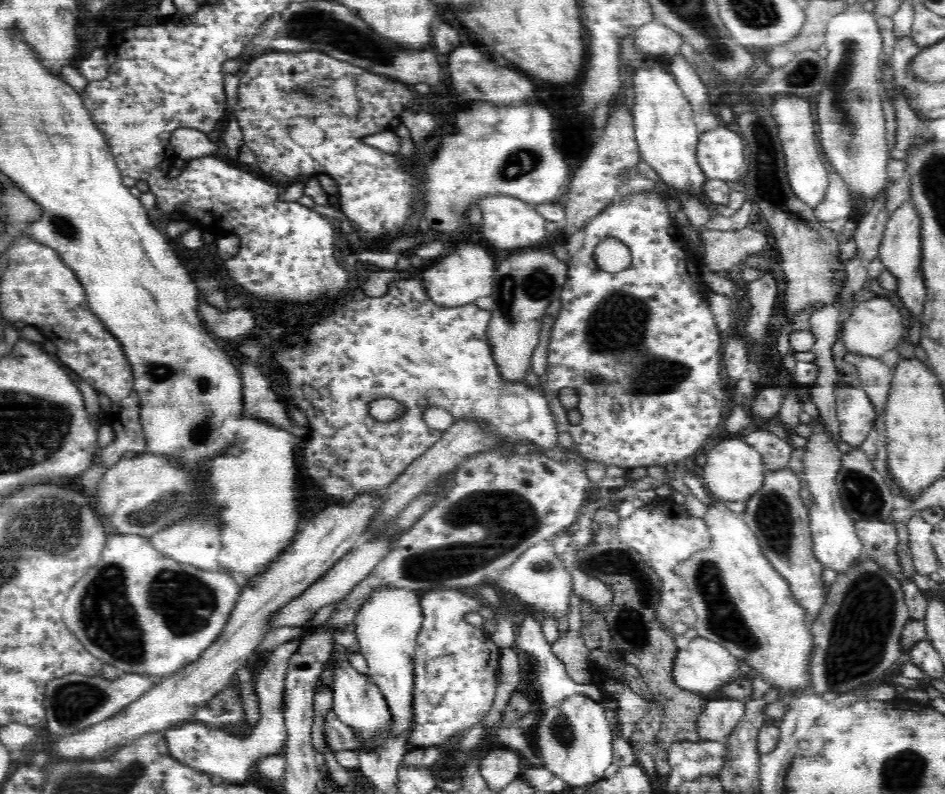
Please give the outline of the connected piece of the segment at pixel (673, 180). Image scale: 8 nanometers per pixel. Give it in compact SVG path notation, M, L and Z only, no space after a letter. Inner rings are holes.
M643 68L632 80L634 87L633 124L637 145L643 158L676 192L702 192L706 175L697 159L700 132L694 121L694 109L680 85L660 68Z

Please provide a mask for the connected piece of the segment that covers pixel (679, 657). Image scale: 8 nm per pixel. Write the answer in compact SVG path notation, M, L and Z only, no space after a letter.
M699 636L690 640L687 647L677 651L673 658L671 673L677 686L690 690L692 693L708 696L728 684L732 678L736 677L738 670L740 670L738 659L732 656L731 651L726 650L726 647L720 643Z

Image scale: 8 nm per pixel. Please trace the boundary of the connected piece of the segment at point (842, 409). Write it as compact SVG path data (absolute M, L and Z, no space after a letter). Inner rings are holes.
M838 379L835 390L838 421L840 421L840 437L842 441L858 448L870 434L878 411L870 403L870 397L862 388Z

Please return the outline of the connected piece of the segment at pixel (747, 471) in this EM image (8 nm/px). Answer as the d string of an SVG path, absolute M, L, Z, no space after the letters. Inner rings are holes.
M730 435L727 438L717 438L708 447L706 464L703 467L701 480L708 485L708 489L727 501L750 500L763 485L766 470L760 454L741 435Z

